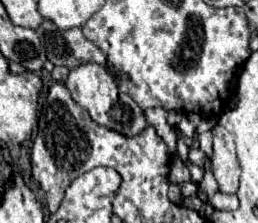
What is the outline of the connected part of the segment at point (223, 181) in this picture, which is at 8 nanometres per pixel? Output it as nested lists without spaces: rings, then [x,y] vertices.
[[[220,124],[212,128],[214,134],[214,154],[212,154],[212,172],[220,184],[220,192],[234,194],[238,190],[240,166],[234,150],[234,136]]]

